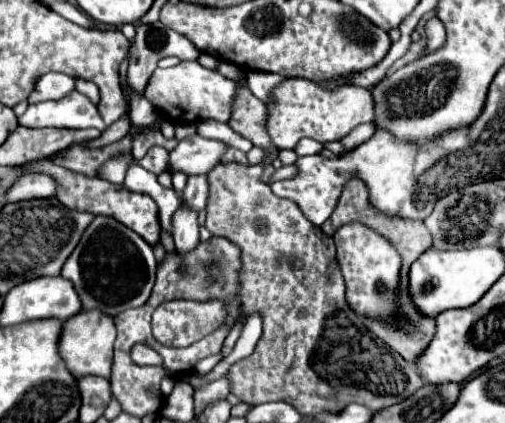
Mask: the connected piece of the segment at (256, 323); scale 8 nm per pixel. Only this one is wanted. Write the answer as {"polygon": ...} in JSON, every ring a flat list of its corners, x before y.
{"polygon":[[256,313,250,316,241,331,240,337,237,340,234,349,225,359,219,362,208,375,194,375,190,377,190,385,192,387,200,387,206,381,214,381,218,377,224,377,224,373,228,371,229,367,237,361,237,359,245,358,251,355,255,346,262,335,262,318,260,314]]}

